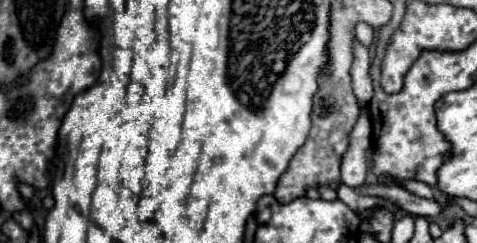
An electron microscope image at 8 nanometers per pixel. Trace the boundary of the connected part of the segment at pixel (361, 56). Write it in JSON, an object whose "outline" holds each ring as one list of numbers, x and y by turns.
{"outline":[[356,42,356,50,354,50,352,86,354,86,354,94,360,102,360,106,366,106,374,96,374,88,372,88,372,80,370,80,370,54,368,54,368,48,364,48,358,42]]}

